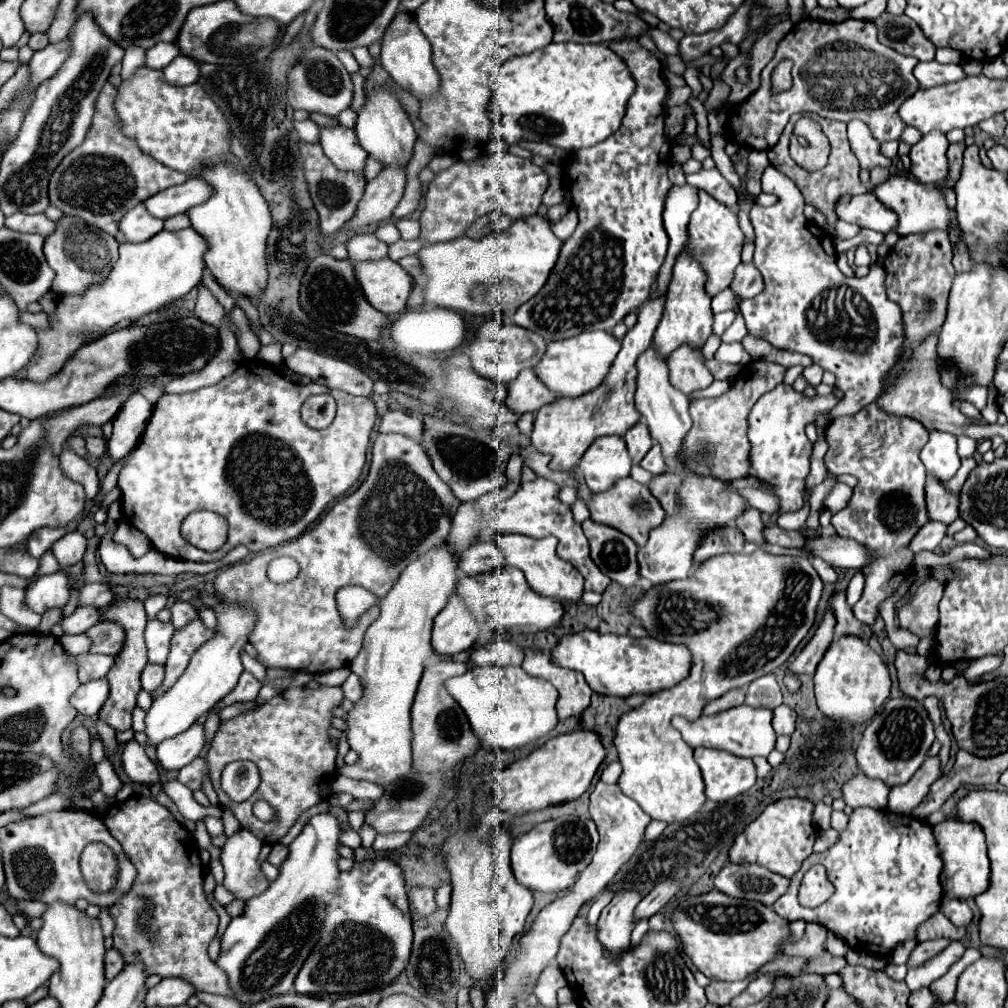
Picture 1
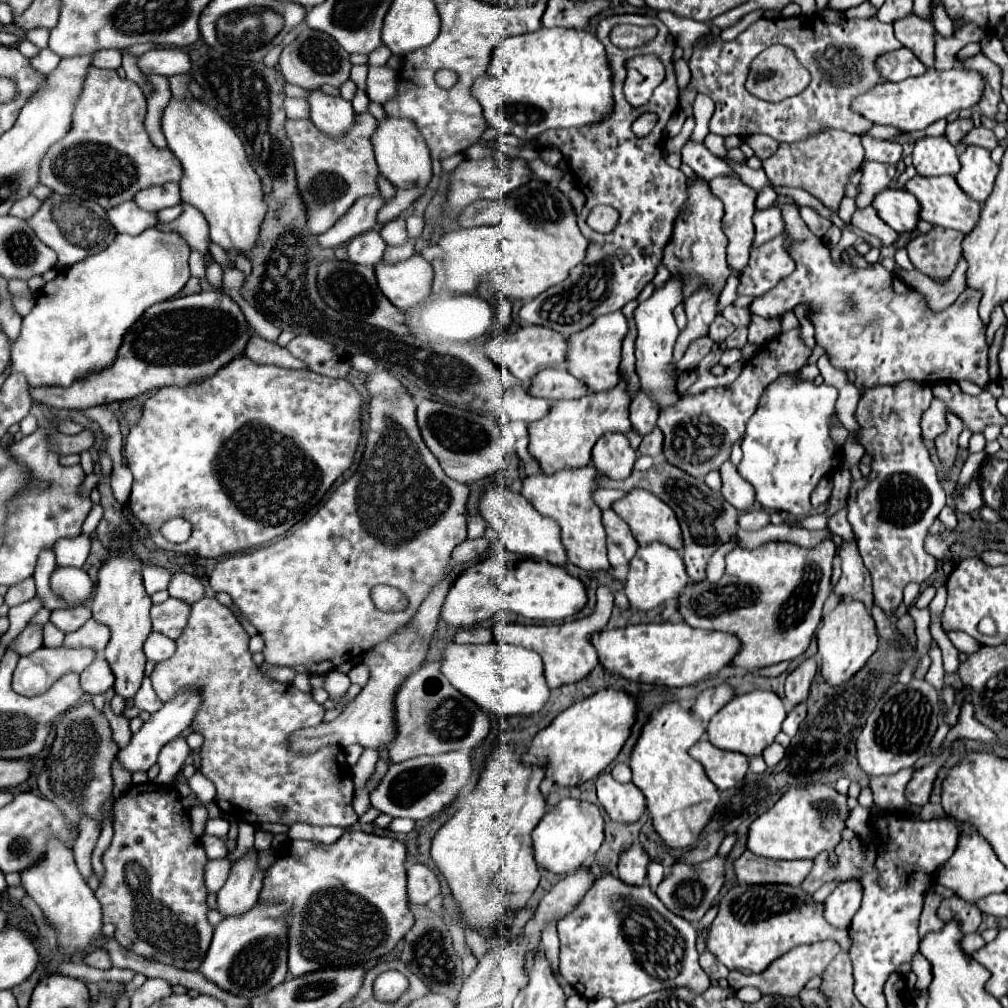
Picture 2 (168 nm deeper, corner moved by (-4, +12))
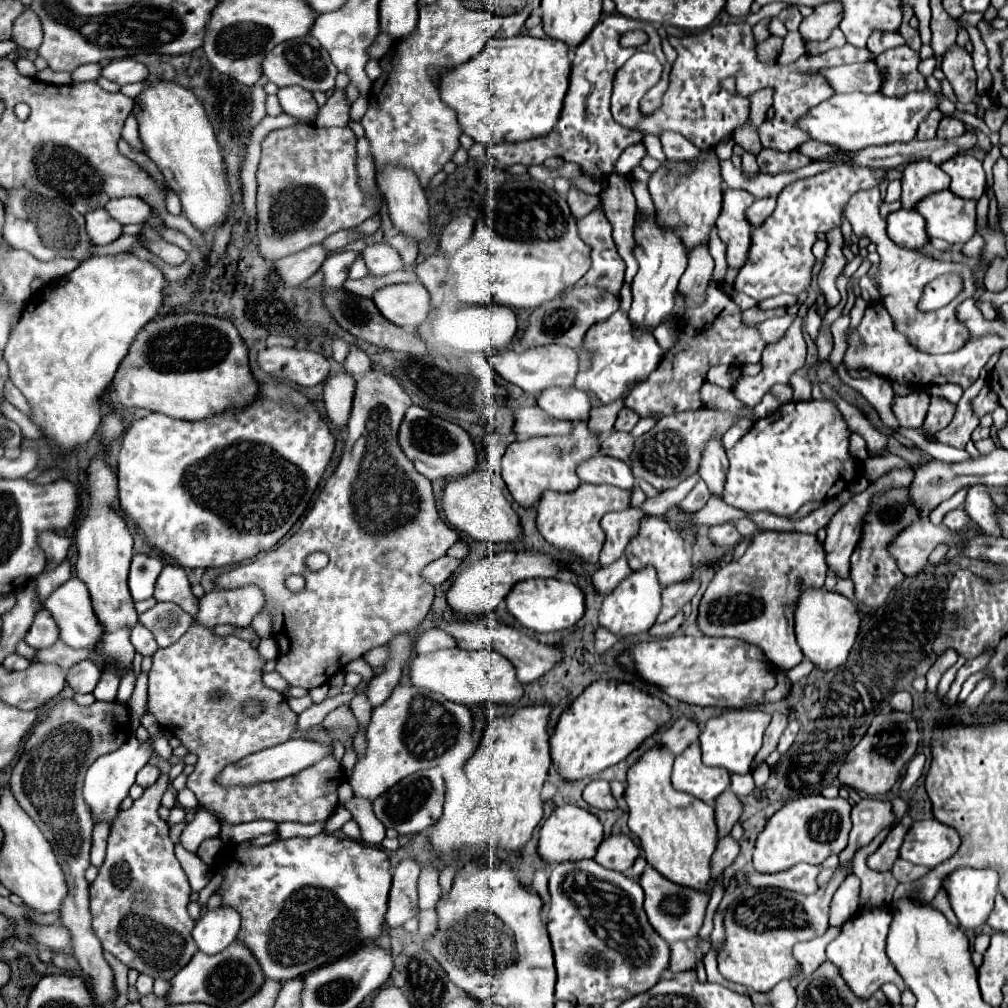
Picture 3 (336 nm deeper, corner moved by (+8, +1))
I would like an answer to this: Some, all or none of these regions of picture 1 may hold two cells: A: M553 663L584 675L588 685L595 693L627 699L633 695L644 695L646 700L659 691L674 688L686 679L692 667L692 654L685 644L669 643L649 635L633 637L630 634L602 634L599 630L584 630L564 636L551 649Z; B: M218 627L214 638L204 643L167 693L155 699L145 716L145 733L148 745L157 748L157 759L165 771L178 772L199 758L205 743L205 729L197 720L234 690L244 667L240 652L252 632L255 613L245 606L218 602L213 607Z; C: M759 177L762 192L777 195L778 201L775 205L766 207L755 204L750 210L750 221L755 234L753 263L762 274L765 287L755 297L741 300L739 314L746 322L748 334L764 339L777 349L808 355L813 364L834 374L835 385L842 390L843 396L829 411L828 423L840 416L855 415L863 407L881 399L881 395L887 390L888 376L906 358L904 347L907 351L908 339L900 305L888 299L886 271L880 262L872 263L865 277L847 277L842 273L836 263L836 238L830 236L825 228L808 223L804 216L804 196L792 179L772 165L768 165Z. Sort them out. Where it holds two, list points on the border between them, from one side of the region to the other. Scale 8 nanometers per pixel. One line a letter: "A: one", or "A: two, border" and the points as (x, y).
A: one
B: two, border (196, 722), (182, 732), (165, 738), (157, 745), (157, 748)
C: one

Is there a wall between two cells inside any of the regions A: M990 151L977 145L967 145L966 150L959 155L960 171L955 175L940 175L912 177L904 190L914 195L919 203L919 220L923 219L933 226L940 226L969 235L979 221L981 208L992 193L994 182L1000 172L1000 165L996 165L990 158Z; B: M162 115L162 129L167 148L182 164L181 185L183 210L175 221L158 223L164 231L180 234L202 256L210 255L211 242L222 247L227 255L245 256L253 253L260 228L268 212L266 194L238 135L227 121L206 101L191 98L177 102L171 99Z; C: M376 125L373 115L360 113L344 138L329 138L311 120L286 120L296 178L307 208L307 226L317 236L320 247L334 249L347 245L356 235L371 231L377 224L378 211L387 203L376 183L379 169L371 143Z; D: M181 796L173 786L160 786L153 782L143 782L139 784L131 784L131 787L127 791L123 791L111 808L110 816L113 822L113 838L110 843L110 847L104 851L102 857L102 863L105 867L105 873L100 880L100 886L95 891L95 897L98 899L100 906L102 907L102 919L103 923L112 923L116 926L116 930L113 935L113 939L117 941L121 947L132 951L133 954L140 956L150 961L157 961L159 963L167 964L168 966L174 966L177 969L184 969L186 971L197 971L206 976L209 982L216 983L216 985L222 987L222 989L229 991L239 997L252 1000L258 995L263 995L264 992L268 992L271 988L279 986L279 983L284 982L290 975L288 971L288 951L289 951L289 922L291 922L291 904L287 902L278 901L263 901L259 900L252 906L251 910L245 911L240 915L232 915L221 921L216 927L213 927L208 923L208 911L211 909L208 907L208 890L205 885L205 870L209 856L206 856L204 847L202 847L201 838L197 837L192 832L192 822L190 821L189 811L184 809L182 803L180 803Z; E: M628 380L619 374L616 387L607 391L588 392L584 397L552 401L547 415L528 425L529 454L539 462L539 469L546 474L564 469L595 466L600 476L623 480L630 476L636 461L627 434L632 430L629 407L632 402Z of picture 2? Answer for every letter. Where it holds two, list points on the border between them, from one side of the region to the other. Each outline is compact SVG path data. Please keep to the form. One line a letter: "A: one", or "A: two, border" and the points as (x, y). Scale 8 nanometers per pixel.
A: two, border (955, 176), (954, 180), (957, 185), (981, 207)
B: two, border (182, 202), (193, 206), (207, 222), (211, 241)
C: two, border (377, 192), (359, 197), (341, 217), (317, 236)
D: two, border (215, 927), (210, 944), (203, 960), (199, 964), (199, 969)
E: two, border (626, 434), (619, 431), (604, 433), (591, 448), (590, 461), (592, 464)

